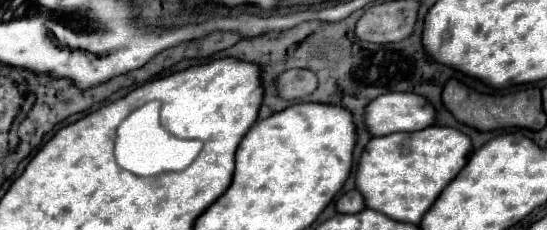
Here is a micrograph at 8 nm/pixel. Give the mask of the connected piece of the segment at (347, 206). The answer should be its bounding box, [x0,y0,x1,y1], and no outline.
[336,190,364,214]

